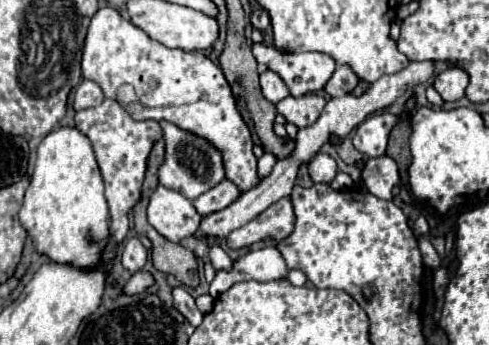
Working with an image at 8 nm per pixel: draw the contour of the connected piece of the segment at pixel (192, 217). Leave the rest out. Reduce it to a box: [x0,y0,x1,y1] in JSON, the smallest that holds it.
[148,185,200,243]

